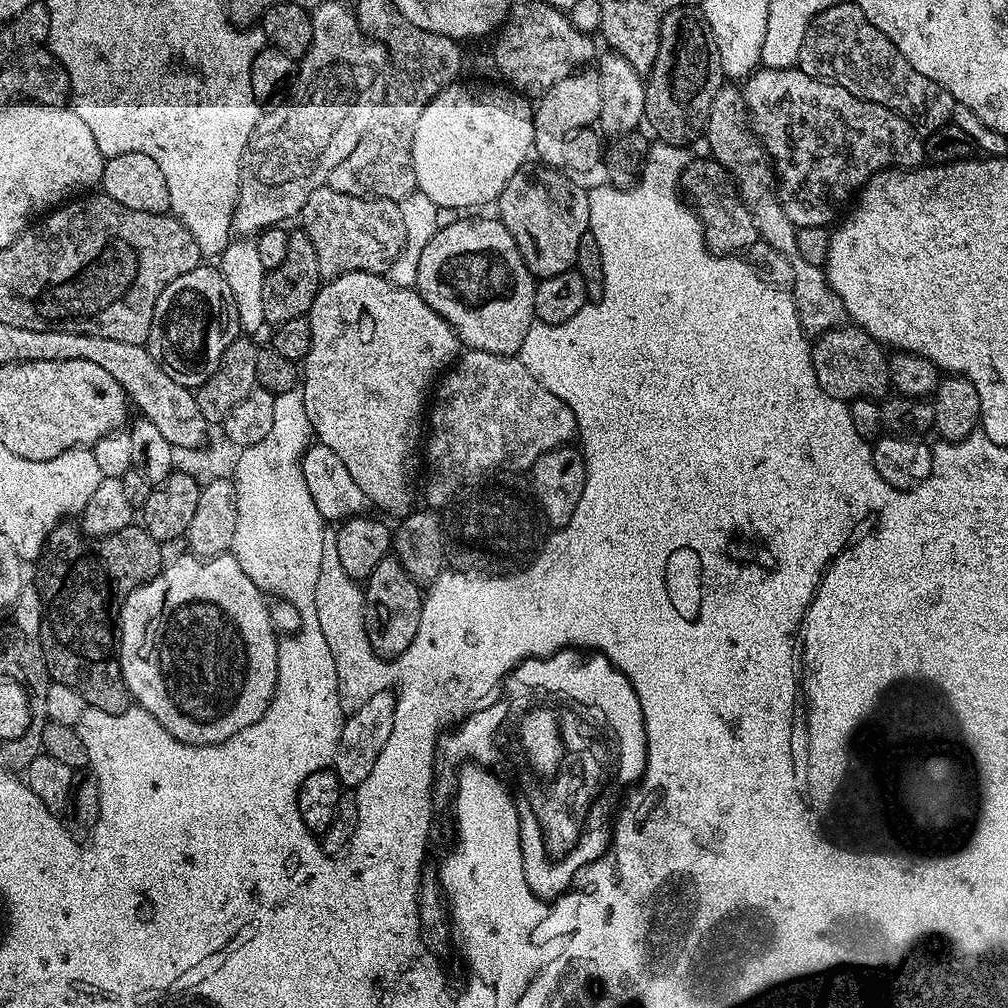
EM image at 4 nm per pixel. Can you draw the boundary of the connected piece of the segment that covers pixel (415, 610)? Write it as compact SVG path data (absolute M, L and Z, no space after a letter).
M389 554L374 566L362 588L364 594L364 629L370 646L378 655L395 658L402 655L418 634L418 622L422 618L424 596L421 585L401 566L395 555Z

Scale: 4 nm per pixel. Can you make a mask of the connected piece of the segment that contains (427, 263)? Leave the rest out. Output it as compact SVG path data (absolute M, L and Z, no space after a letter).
M459 218L453 225L437 228L434 238L426 242L422 258L418 258L418 278L415 289L420 297L460 337L461 345L477 348L490 354L510 356L519 353L526 330L536 320L534 294L537 281L526 266L514 238L499 219L466 220Z

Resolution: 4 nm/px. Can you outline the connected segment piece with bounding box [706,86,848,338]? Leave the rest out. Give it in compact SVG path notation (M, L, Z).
M739 87L720 88L710 106L706 125L708 148L712 151L709 152L711 159L718 161L731 174L746 210L750 210L750 216L754 218L754 226L758 226L759 239L774 246L775 250L784 252L786 258L790 260L794 270L794 284L790 289L791 302L792 307L798 310L798 322L804 333L815 338L832 328L843 328L848 320L846 306L842 298L834 294L823 267L806 262L806 258L798 254L797 226L794 222L790 222L790 218L786 218L786 210L782 210L772 157L764 147L764 141L752 131L749 120L743 91Z

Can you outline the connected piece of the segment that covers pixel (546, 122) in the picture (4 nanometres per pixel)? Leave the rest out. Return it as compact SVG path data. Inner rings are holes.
M577 70L562 78L550 91L539 97L534 108L534 156L539 163L549 168L560 168L564 144L573 132L595 125L600 119L600 95L595 71Z

